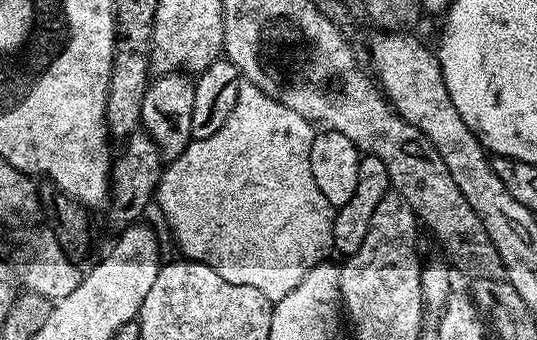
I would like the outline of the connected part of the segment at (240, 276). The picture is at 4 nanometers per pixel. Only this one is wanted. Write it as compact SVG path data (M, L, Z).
M247 82L241 83L238 102L234 102L234 110L230 110L230 118L226 118L226 126L222 126L218 134L210 134L210 138L193 140L186 146L184 153L171 161L160 173L160 185L156 188L154 200L157 205L160 203L160 212L164 215L164 220L168 223L177 246L180 247L179 255L196 260L198 263L205 263L227 282L241 283L242 286L254 286L255 289L262 290L270 301L275 302L286 298L286 294L290 294L290 290L294 290L294 286L298 286L298 282L306 278L308 271L327 257L324 255L330 252L332 242L334 209L330 206L330 202L326 202L326 198L322 198L322 190L318 190L318 182L314 182L314 174L310 170L310 146L313 135L314 125L311 120L302 118L302 114L294 114L290 106L282 106L282 102L258 90L258 86Z

